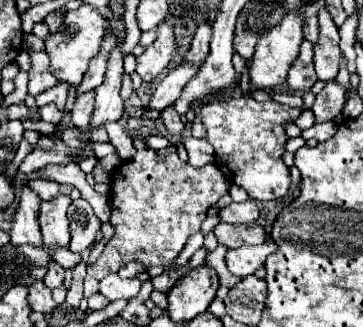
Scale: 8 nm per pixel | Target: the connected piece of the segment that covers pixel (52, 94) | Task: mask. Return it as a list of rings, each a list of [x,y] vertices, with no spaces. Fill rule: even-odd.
[[[59,81],[55,87],[51,87],[51,89],[47,89],[47,91],[43,91],[35,101],[37,101],[37,107],[43,107],[43,105],[47,105],[47,103],[55,103],[61,111],[65,109],[65,101],[67,101],[67,93],[69,93],[69,83],[63,83],[63,81]]]

